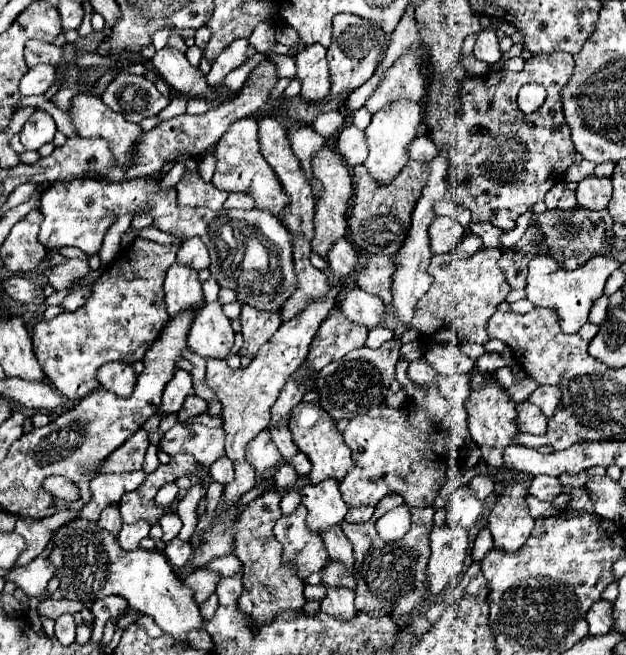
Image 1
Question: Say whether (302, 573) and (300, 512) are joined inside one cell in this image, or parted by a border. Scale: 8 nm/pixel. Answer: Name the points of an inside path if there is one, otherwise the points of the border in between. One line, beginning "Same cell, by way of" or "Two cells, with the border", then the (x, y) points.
Same cell, by way of (312, 542), (303, 532)

